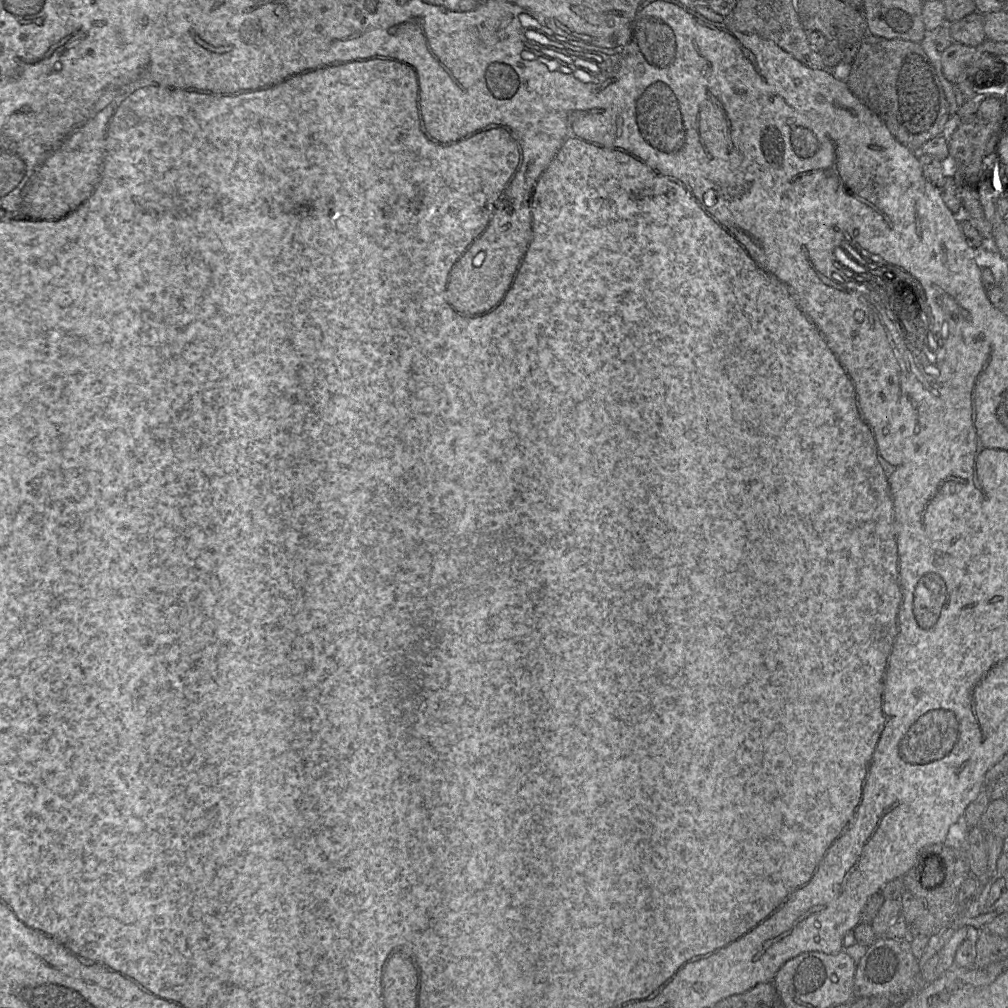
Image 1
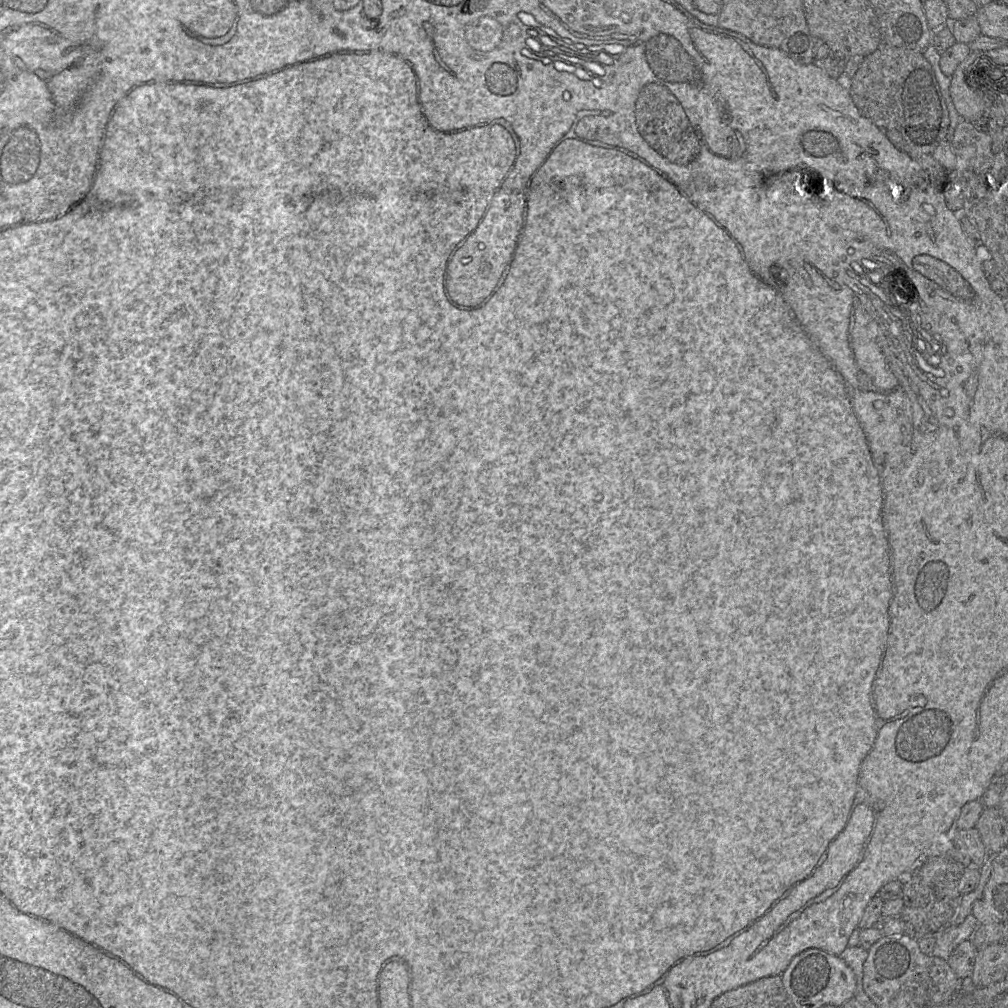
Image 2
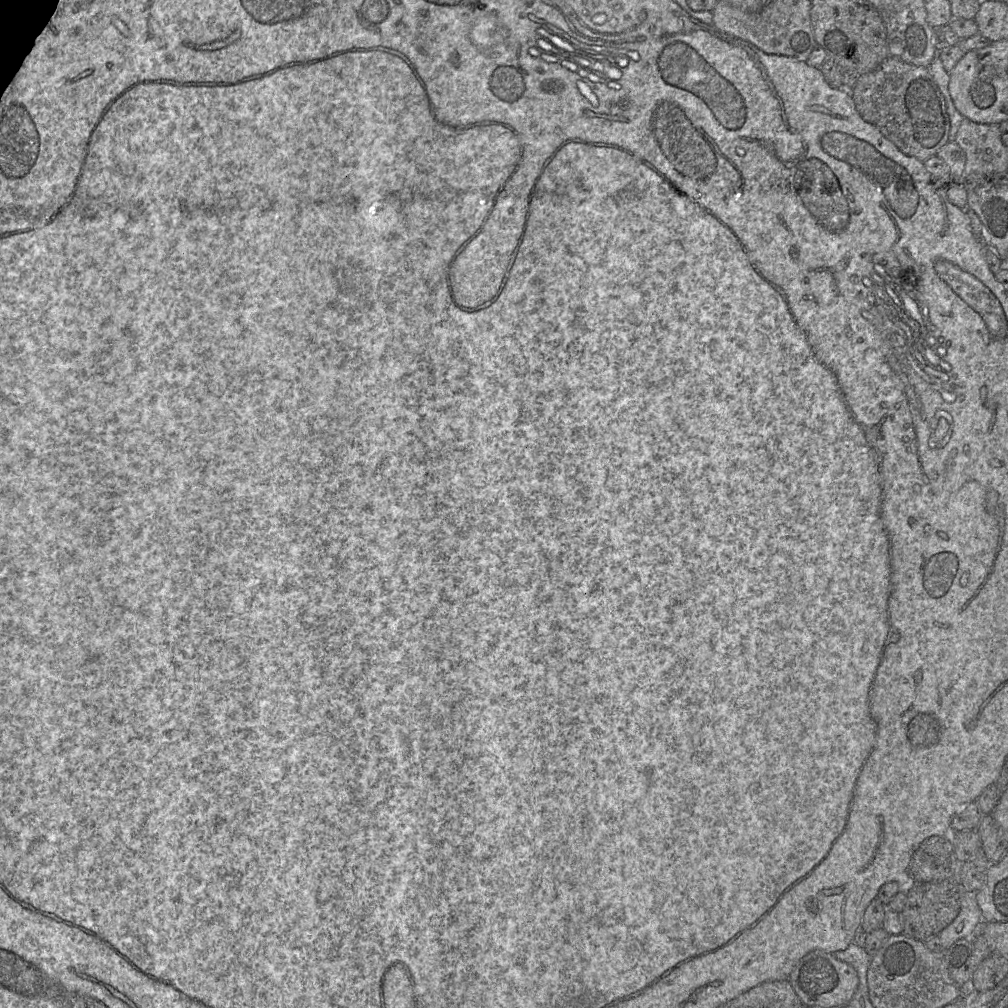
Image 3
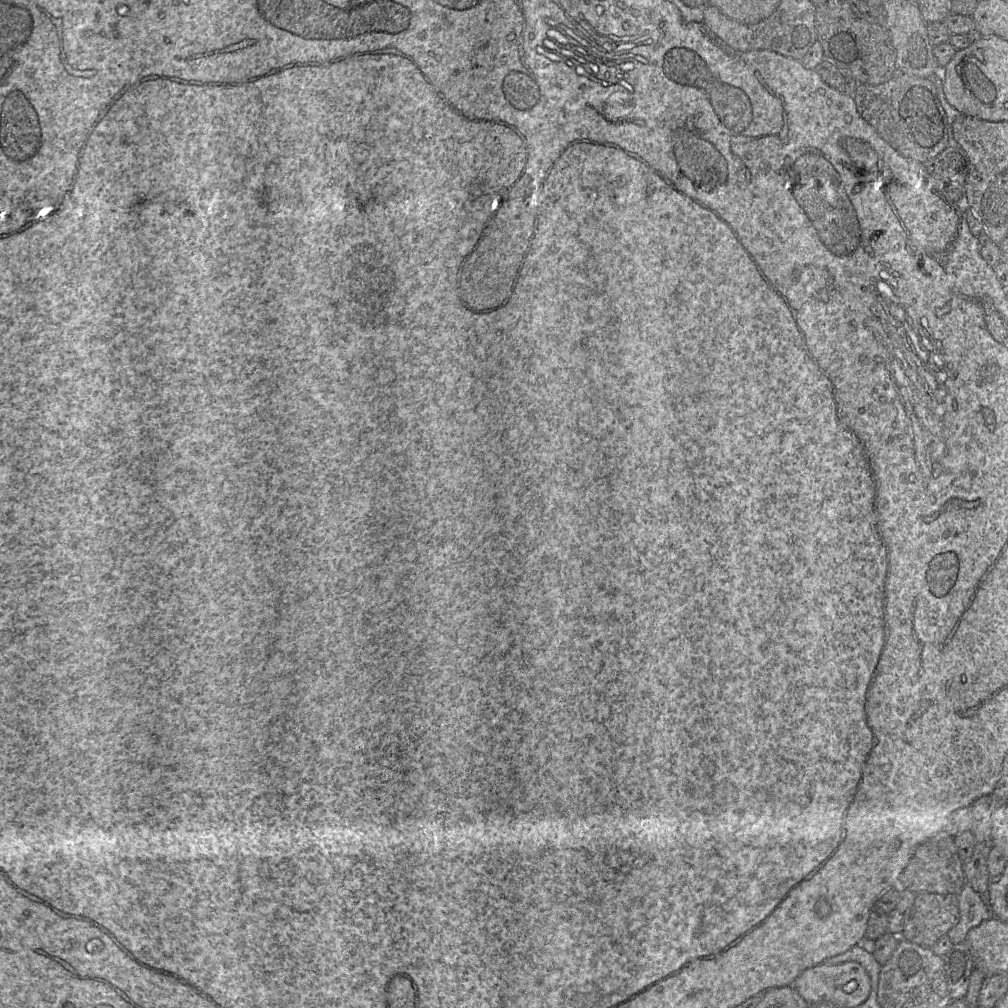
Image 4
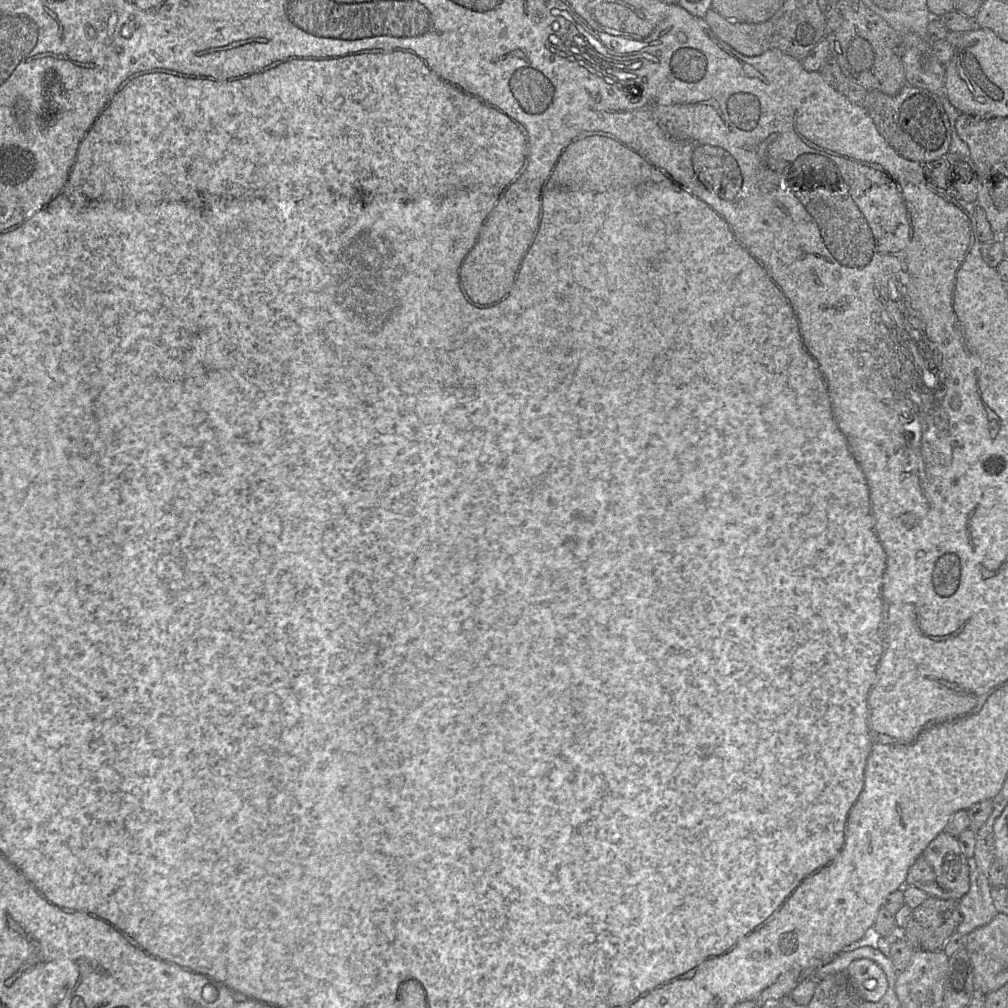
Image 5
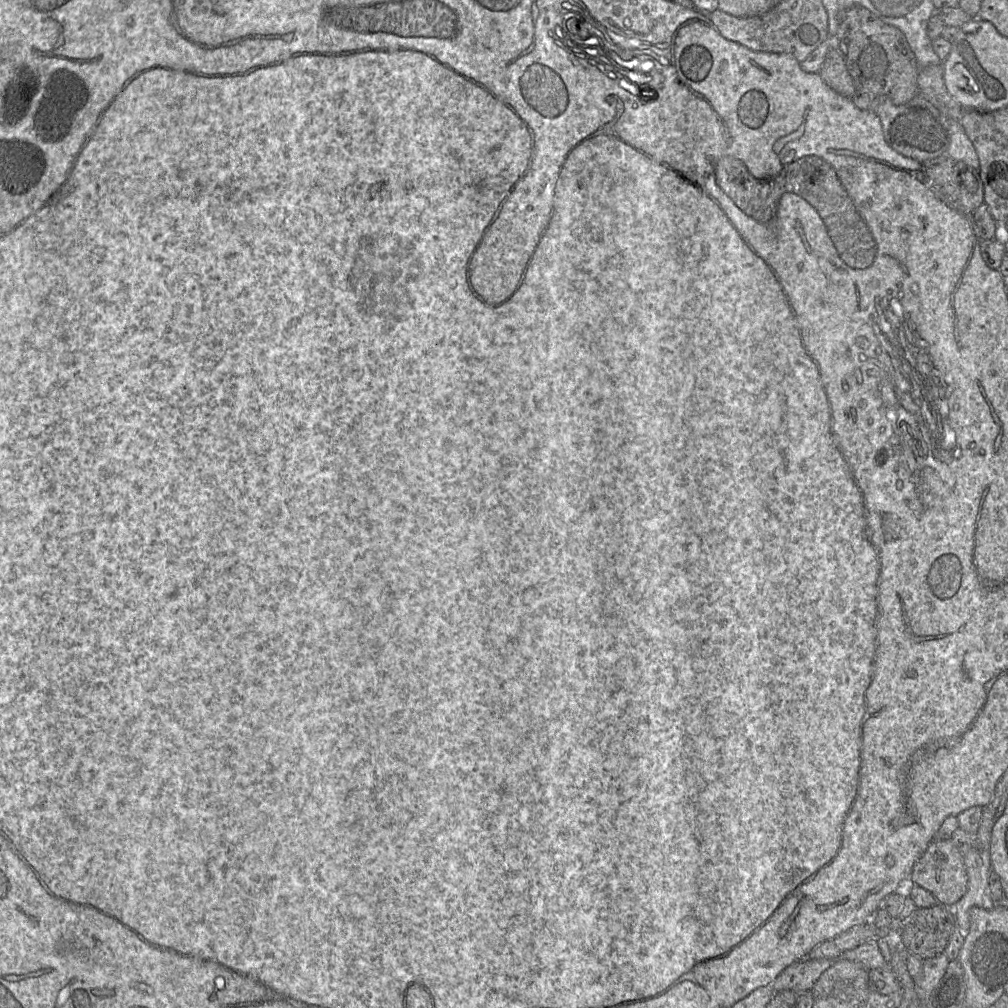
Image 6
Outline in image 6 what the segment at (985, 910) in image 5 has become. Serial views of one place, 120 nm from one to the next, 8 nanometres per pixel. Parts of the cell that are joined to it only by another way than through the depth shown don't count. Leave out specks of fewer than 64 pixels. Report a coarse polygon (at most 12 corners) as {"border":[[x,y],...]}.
{"border":[[973,845],[962,854],[968,889],[953,908],[966,937],[970,909],[997,903],[989,884],[990,850]]}

